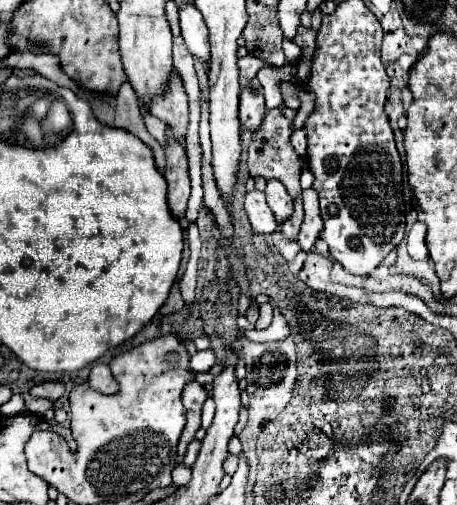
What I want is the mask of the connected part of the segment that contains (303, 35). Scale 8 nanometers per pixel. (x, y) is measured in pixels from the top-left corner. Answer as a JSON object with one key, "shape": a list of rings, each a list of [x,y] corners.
{"shape":[[[300,25],[293,41],[301,48],[302,56],[312,57],[316,47],[316,32],[312,28]]]}

